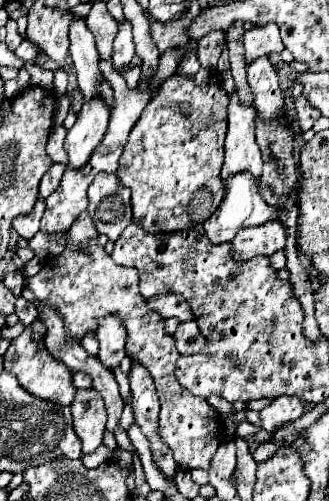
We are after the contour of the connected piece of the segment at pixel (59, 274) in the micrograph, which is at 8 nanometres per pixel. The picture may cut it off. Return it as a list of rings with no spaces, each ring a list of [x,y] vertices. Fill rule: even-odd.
[[[87,211],[81,213],[69,229],[67,249],[61,255],[53,257],[49,265],[45,265],[35,277],[31,277],[27,281],[27,287],[43,305],[51,305],[63,315],[65,329],[75,339],[81,339],[85,333],[95,333],[97,325],[107,313],[117,313],[127,327],[127,355],[135,357],[155,381],[161,401],[159,427],[163,443],[171,447],[175,461],[181,467],[209,469],[211,457],[215,455],[223,439],[221,419],[203,397],[195,397],[187,389],[181,389],[179,381],[175,379],[175,363],[179,359],[179,351],[175,347],[175,339],[163,331],[165,319],[155,311],[149,313],[145,299],[139,293],[137,269],[113,263],[113,259],[97,243],[97,231]],[[85,245],[89,247],[89,253],[79,251],[79,247]]]

